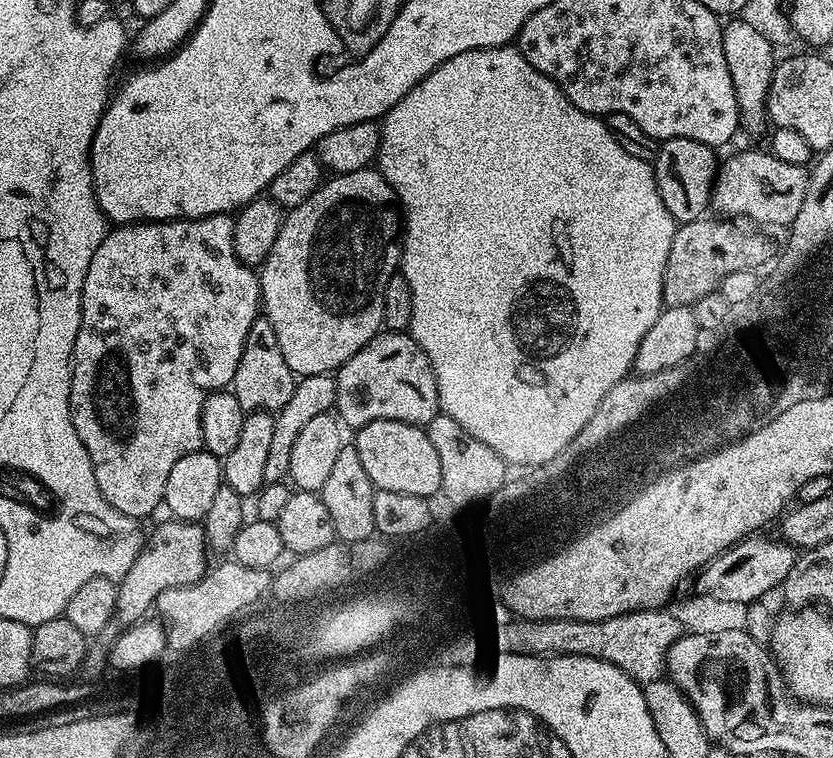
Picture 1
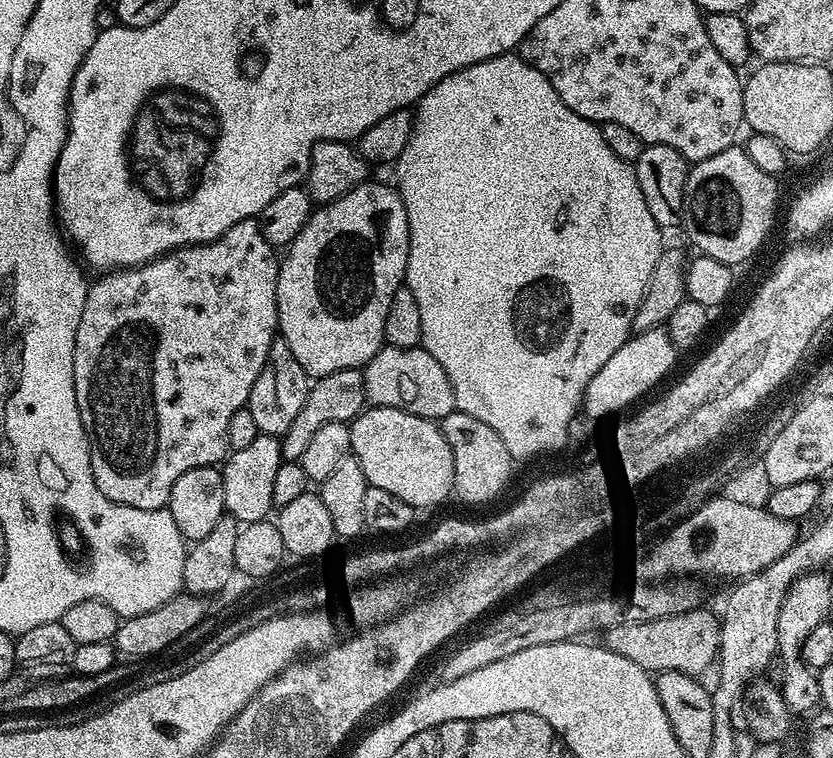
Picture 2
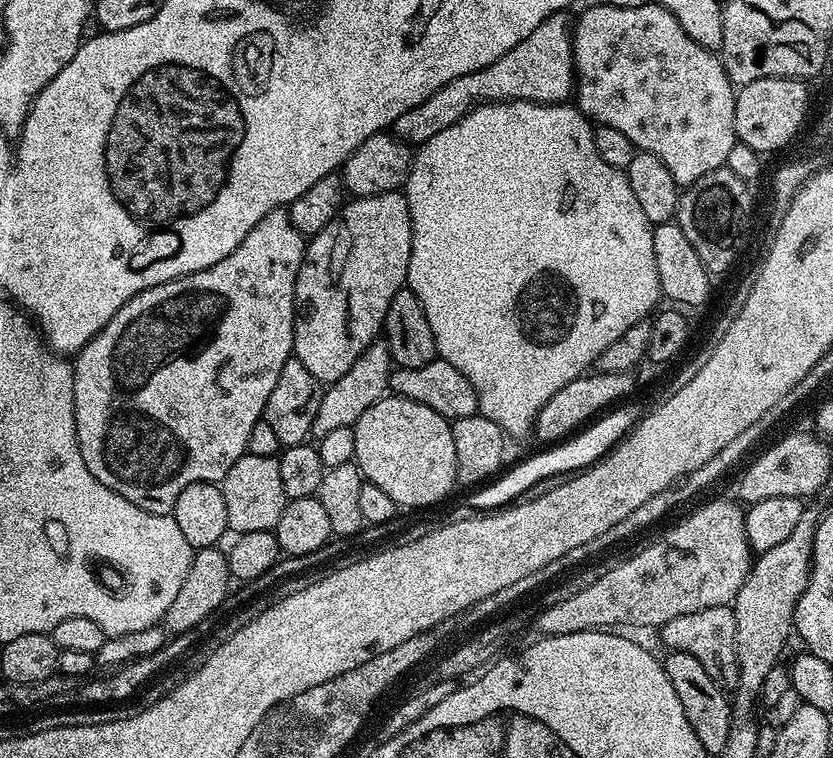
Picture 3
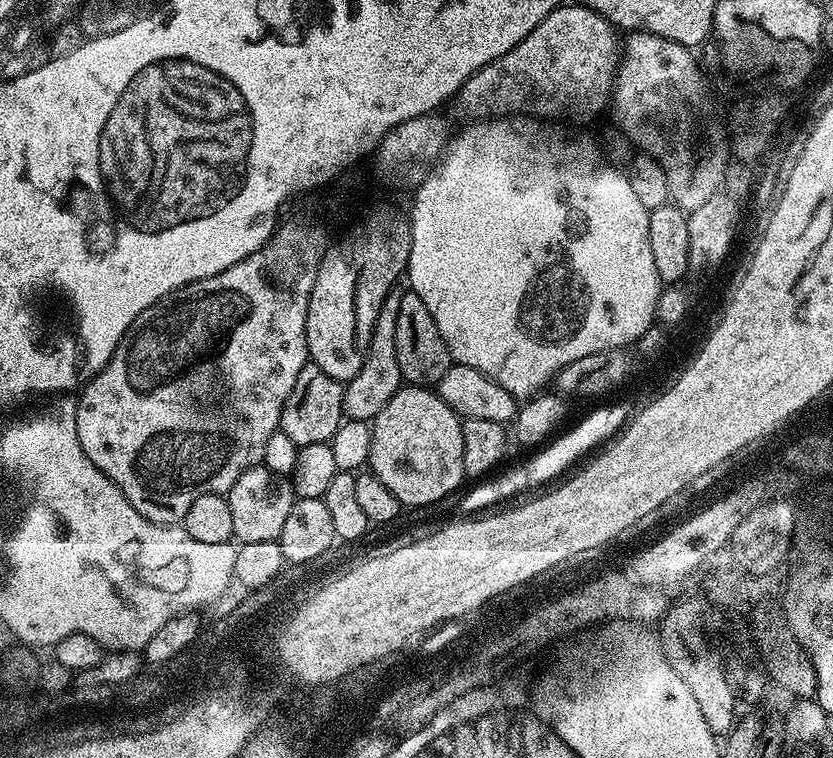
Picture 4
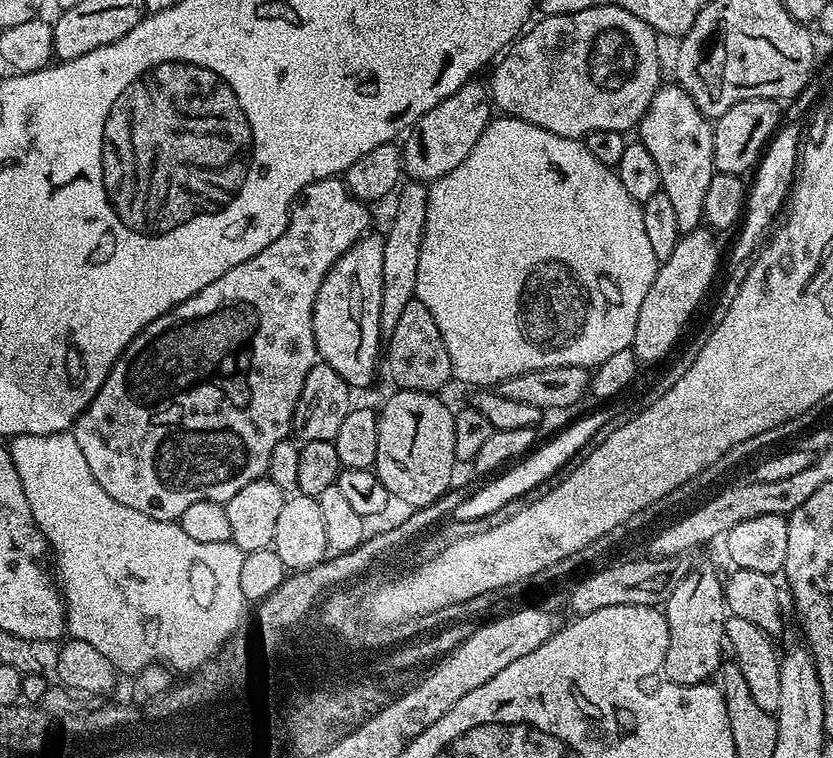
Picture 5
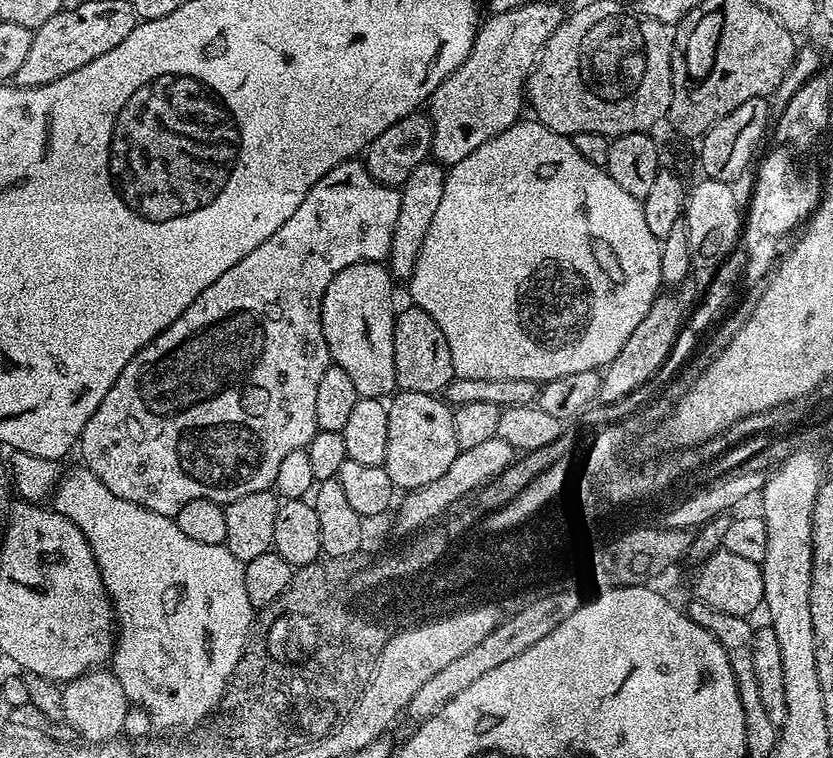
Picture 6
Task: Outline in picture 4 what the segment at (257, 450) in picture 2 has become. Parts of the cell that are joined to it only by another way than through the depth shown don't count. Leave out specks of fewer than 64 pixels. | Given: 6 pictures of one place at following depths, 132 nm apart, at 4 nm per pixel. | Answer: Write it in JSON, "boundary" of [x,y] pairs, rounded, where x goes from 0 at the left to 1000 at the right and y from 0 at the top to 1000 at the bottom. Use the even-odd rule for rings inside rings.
{"boundary":[[[316,615],[292,623],[271,653],[281,687],[281,708],[288,718],[335,712],[343,682],[358,658],[347,629],[329,625],[329,620]]]}

